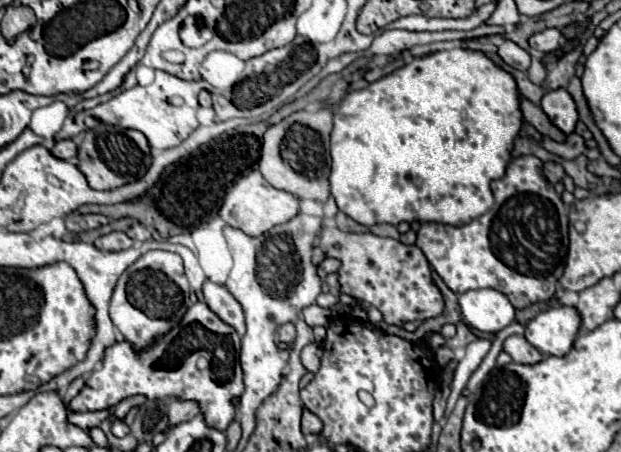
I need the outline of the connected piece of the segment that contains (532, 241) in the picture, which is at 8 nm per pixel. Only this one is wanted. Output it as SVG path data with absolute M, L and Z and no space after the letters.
M520 156L508 164L506 176L492 182L494 206L462 228L424 222L418 230L416 246L426 254L432 268L454 294L468 290L494 288L510 298L514 308L526 308L536 302L546 302L554 296L558 276L564 270L568 252L568 208L554 192L554 186L542 174L542 162L536 156Z

